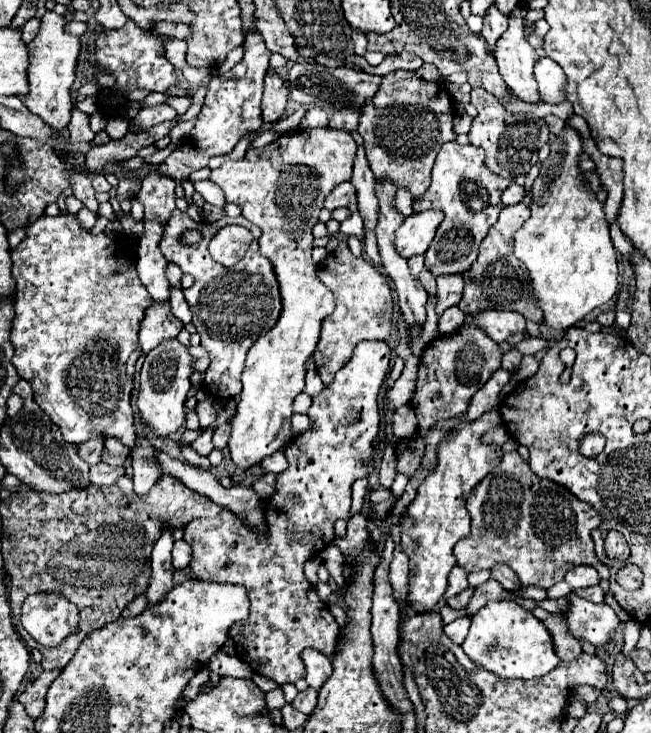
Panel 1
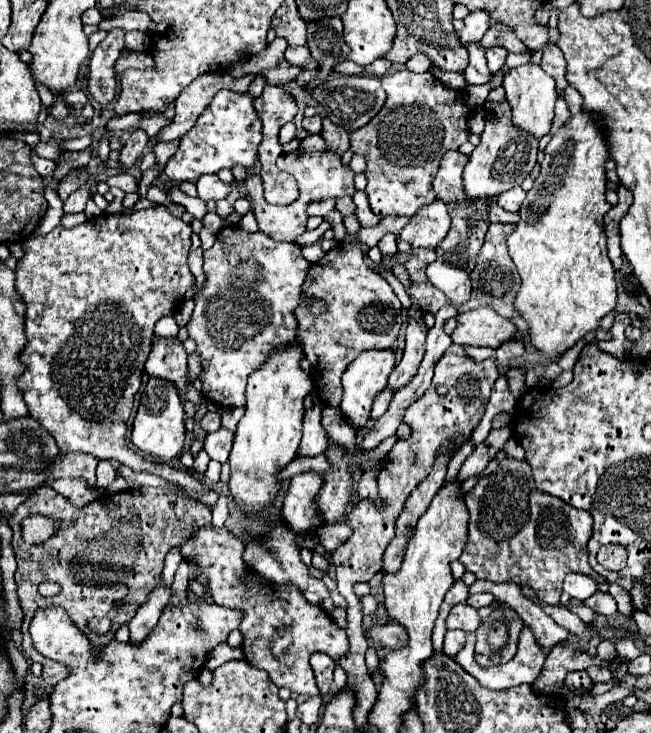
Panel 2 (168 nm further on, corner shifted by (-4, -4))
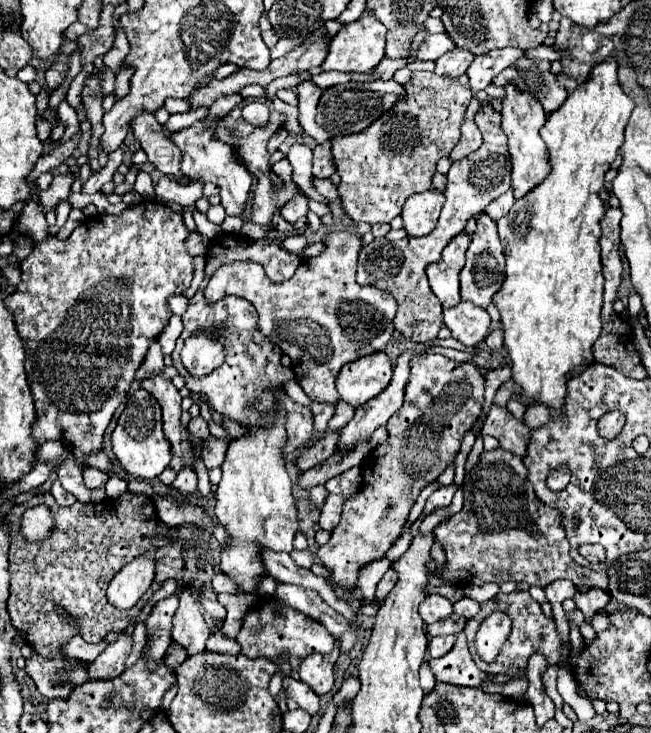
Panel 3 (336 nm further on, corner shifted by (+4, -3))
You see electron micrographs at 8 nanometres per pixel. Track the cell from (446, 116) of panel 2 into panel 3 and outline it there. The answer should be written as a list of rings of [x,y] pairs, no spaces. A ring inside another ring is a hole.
[[[414,72],[412,80],[404,86],[408,98],[398,102],[390,112],[376,120],[370,128],[360,134],[336,136],[332,138],[332,156],[336,170],[342,178],[338,186],[338,196],[344,212],[354,222],[390,222],[402,212],[406,198],[414,192],[426,192],[432,186],[432,176],[436,172],[436,162],[450,154],[460,138],[460,126],[466,106],[472,100],[472,92],[456,80],[440,78],[434,72]]]

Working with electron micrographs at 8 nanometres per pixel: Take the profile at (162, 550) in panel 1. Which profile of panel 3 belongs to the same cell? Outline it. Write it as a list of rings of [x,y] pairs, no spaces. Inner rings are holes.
[[[124,632],[118,636],[114,644],[110,644],[88,668],[88,676],[92,680],[110,680],[124,672],[124,660],[132,650],[132,636]]]

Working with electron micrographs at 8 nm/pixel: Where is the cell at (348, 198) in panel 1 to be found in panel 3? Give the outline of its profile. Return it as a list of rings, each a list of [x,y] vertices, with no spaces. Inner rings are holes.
[[[294,196],[292,200],[288,200],[282,208],[280,208],[280,216],[288,222],[288,224],[294,224],[298,218],[306,216],[308,212],[308,198],[306,196]]]

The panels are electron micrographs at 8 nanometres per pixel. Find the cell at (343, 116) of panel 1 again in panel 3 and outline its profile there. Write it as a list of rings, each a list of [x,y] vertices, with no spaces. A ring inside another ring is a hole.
[[[330,142],[318,144],[314,148],[314,166],[312,166],[312,176],[314,178],[328,178],[334,172],[334,162],[332,162],[332,150]]]

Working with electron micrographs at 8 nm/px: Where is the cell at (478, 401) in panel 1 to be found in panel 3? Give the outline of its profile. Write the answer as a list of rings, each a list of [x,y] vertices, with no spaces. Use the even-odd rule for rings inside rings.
[[[410,530],[402,532],[402,536],[392,544],[392,548],[386,552],[386,558],[400,558],[410,548]]]

